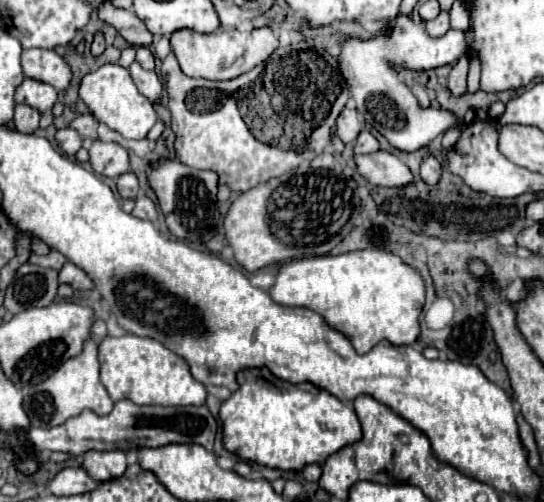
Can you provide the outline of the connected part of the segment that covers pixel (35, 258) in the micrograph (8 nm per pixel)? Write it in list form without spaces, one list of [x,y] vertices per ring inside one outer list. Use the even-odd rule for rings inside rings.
[[[50,249],[48,255],[32,255],[30,263],[36,263],[40,267],[50,267],[50,269],[60,269],[66,263],[66,257],[62,253],[58,253],[56,249]]]

